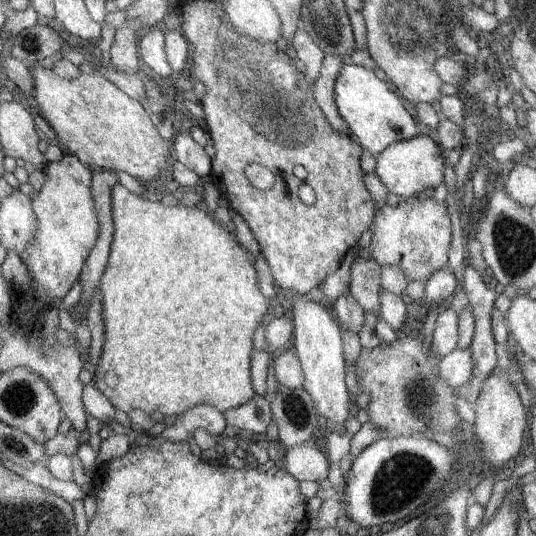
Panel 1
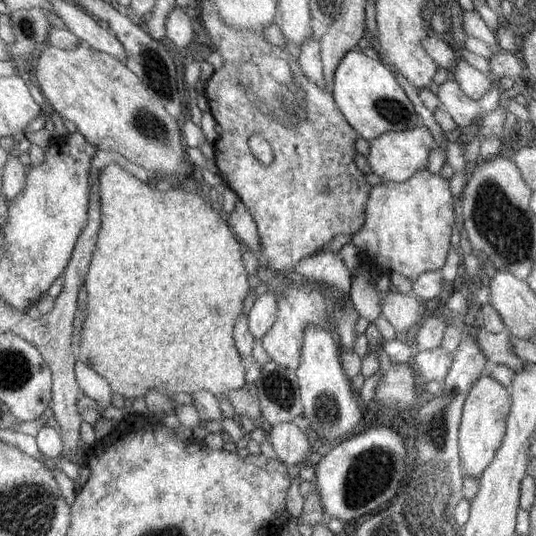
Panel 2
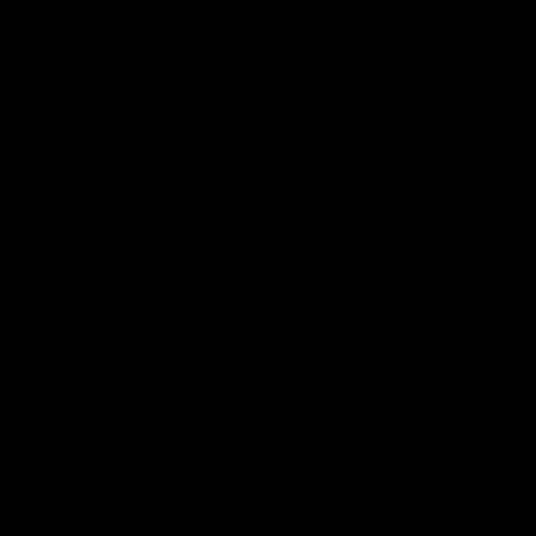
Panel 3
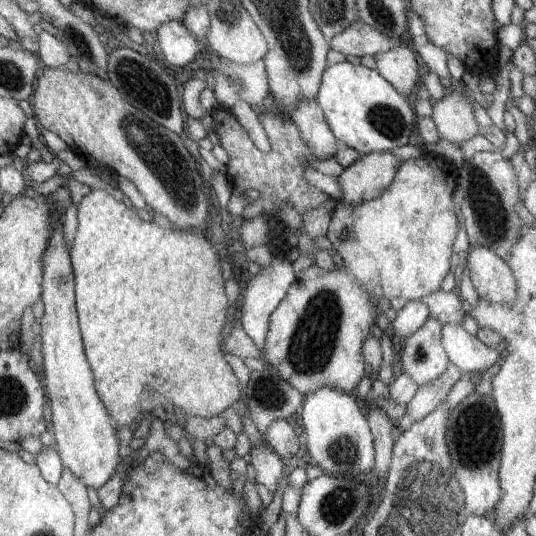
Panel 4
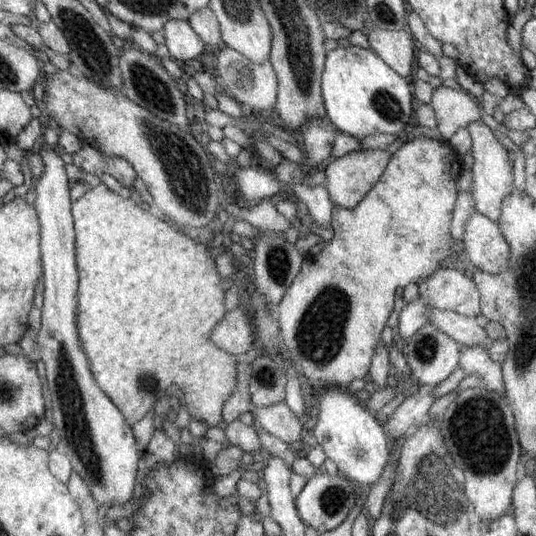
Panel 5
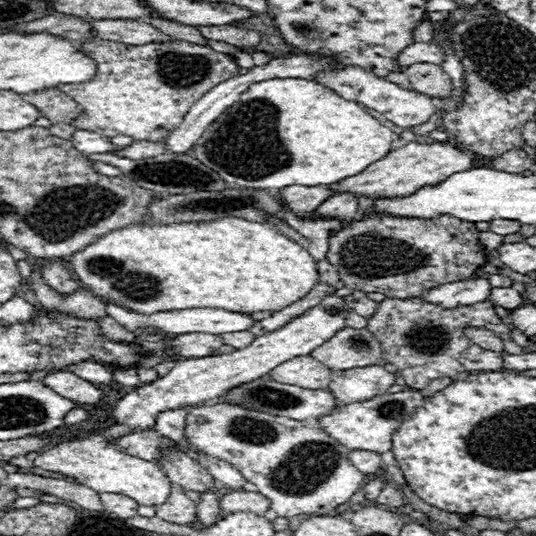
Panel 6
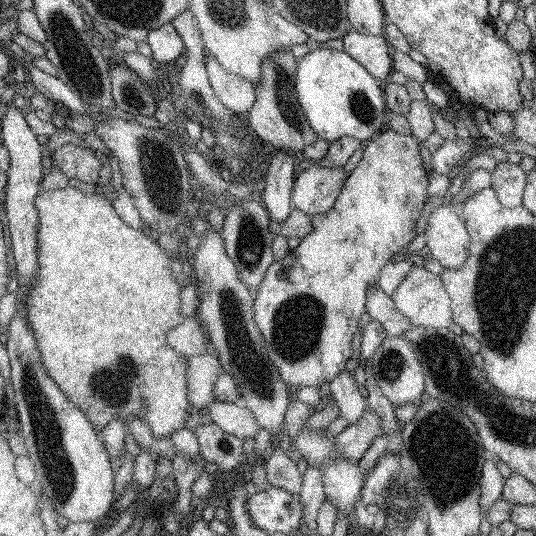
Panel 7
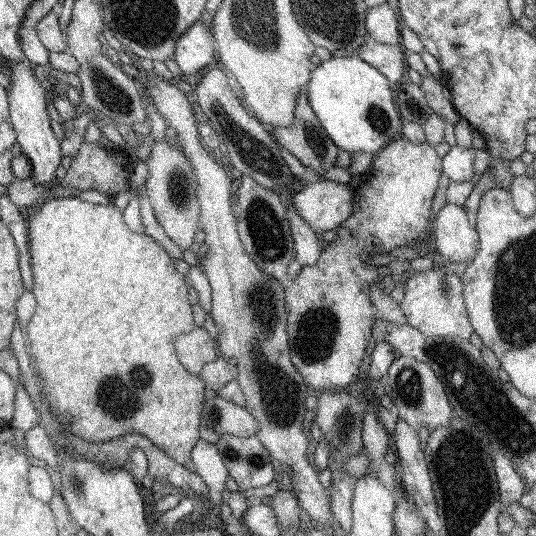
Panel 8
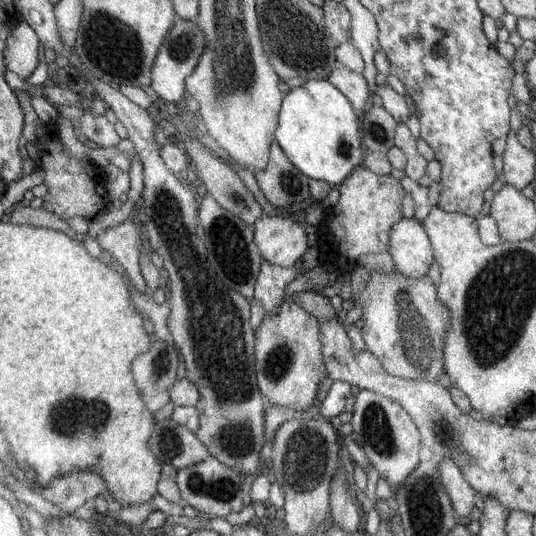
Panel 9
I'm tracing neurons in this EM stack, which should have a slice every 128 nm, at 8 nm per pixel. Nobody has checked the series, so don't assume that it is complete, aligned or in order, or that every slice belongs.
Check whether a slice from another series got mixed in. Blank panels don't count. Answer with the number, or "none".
6

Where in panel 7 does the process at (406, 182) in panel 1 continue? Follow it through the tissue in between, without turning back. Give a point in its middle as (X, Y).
(316, 191)

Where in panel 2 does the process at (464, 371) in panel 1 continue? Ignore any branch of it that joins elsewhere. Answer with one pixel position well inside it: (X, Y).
(433, 366)

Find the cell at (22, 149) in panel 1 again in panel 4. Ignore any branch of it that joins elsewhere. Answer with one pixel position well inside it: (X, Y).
(0, 123)

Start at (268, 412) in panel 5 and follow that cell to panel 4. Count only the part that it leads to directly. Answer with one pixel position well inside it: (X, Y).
(282, 438)

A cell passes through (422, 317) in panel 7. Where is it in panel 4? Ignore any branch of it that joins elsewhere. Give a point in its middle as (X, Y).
(446, 307)

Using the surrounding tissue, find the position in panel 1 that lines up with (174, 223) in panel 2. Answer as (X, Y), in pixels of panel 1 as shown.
(176, 243)

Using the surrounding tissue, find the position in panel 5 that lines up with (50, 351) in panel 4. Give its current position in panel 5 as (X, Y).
(59, 345)

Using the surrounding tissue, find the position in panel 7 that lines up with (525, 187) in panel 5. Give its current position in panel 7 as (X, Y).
(500, 195)

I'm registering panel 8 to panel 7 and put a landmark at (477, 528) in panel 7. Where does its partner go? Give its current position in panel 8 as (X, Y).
(498, 535)

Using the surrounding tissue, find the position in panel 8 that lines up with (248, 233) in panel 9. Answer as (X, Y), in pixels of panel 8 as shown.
(279, 205)

